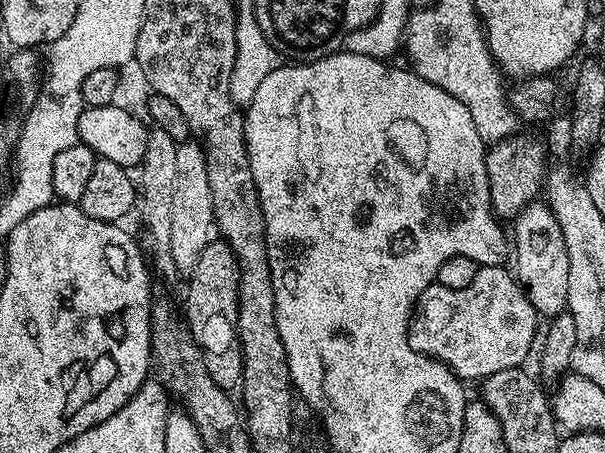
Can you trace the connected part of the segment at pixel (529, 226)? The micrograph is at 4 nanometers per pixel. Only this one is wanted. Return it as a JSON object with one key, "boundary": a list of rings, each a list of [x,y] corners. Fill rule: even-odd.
{"boundary":[[[532,202],[512,221],[511,227],[511,256],[517,259],[515,275],[524,288],[533,309],[542,317],[552,318],[566,311],[567,274],[569,273],[569,259],[567,246],[563,238],[563,230],[550,210],[548,203]]]}

